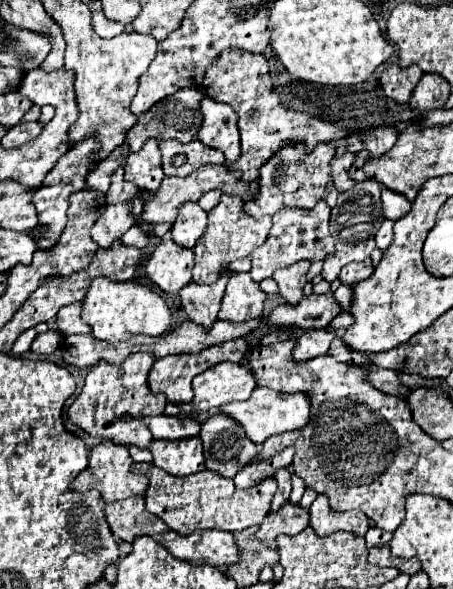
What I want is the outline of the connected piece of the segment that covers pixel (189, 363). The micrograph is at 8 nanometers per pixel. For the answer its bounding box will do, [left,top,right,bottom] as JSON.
[149,337,249,405]

